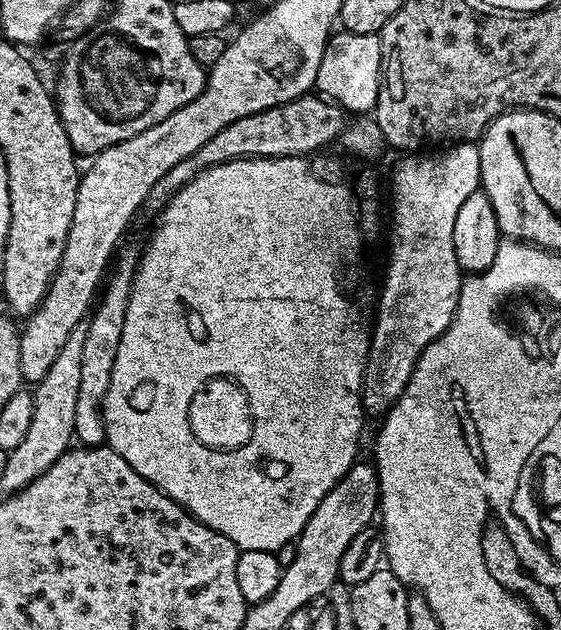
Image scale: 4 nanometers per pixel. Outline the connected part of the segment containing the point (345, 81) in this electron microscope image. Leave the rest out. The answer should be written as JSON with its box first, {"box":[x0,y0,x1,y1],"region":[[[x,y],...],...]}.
{"box":[315,32,383,115],"region":[[[332,32],[325,47],[325,55],[321,55],[321,67],[317,67],[315,80],[315,89],[326,100],[334,101],[340,109],[351,115],[370,114],[379,98],[379,85],[382,81],[383,48],[376,34]]]}

